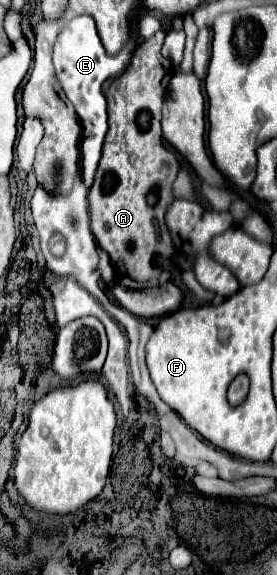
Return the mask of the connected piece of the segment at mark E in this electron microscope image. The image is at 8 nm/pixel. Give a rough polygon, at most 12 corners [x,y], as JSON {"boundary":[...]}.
{"boundary":[[91,16],[69,20],[53,66],[81,120],[89,188],[107,132],[101,86],[113,74]]}

